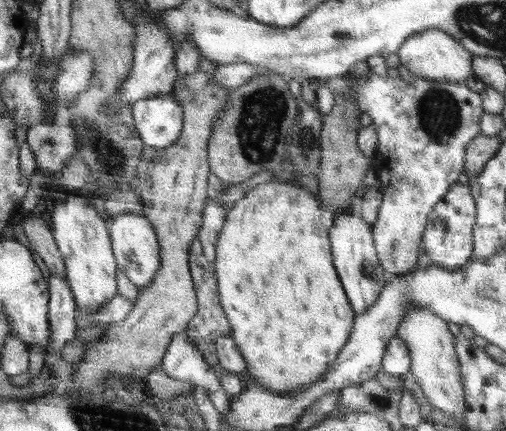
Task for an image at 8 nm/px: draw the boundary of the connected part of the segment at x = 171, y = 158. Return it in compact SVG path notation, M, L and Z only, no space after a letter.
M201 56L194 74L177 77L173 92L185 112L184 130L172 147L146 147L146 156L142 156L142 164L138 164L138 182L144 190L140 196L144 208L148 208L144 214L148 220L154 220L154 228L158 228L157 240L162 240L162 272L158 272L158 280L154 280L150 288L139 290L132 310L124 320L106 325L104 336L87 344L82 361L74 368L73 382L81 392L104 392L110 374L116 374L121 381L126 376L146 378L161 367L173 336L187 330L186 324L196 314L197 292L190 280L188 248L198 238L205 218L210 176L206 158L209 142L206 140L212 138L214 122L220 118L231 91L211 80L220 65Z

